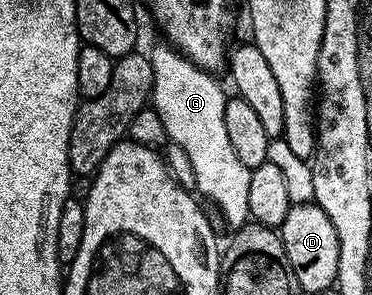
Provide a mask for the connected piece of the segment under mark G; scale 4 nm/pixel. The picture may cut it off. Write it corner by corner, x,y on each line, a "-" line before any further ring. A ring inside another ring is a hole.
160,44
147,57
153,69
153,97
151,106
157,109
157,118
165,134
185,153
193,169
196,193
202,199
210,198
217,205
223,221
229,228
245,225
250,221
247,191
251,189
253,171
241,163
239,156
231,149
227,127
223,124
223,108
227,91
216,82
208,70
199,68
180,50

